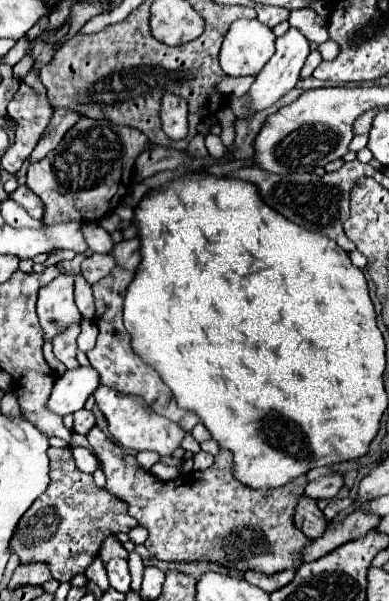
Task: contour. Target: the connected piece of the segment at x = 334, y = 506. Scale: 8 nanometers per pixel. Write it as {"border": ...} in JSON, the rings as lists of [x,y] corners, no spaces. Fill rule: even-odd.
{"border":[[[345,497],[345,499],[331,499],[329,503],[327,503],[327,507],[323,509],[323,513],[325,513],[325,517],[331,521],[339,511],[343,511],[343,509],[347,509],[347,507],[351,507],[353,505],[353,499],[349,499],[349,497]]]}

